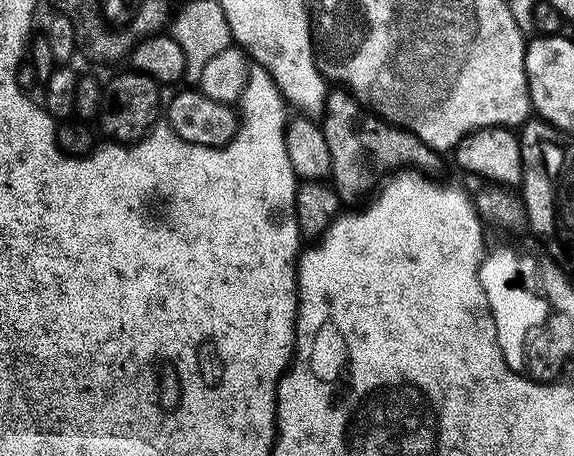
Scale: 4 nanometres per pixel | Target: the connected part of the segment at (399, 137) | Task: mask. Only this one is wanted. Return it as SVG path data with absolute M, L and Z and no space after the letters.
M348 90L333 91L326 95L325 110L319 123L323 130L323 138L327 138L327 150L331 150L331 170L329 171L331 185L341 202L353 206L356 205L353 204L356 200L362 199L361 201L364 201L378 187L377 172L416 170L422 174L437 174L433 172L437 172L441 168L442 153L436 152L431 146L427 146L427 142L420 140L414 132L409 132L406 128L399 128L395 124L386 124L380 116L370 114L361 107L361 103Z

